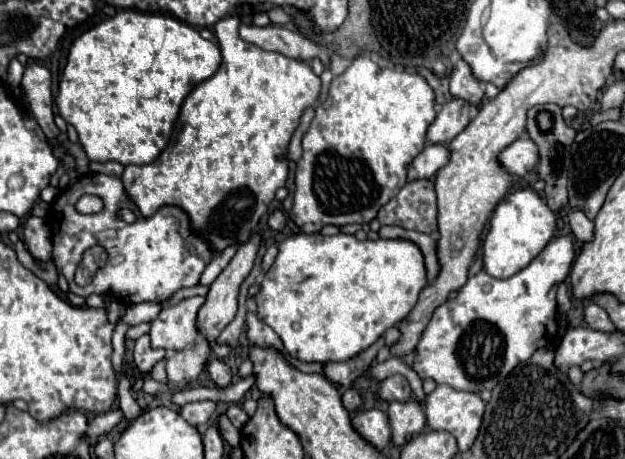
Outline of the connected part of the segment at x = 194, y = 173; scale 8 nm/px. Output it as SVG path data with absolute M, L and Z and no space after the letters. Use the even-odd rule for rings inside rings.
M224 17L214 29L222 51L220 69L210 79L198 83L184 99L170 143L160 157L148 165L126 165L122 183L142 217L152 217L164 205L178 205L190 219L190 231L202 241L208 241L218 257L226 247L244 245L252 239L276 189L286 183L288 143L300 123L302 111L316 105L320 79L308 63L242 41L238 35L238 17Z

